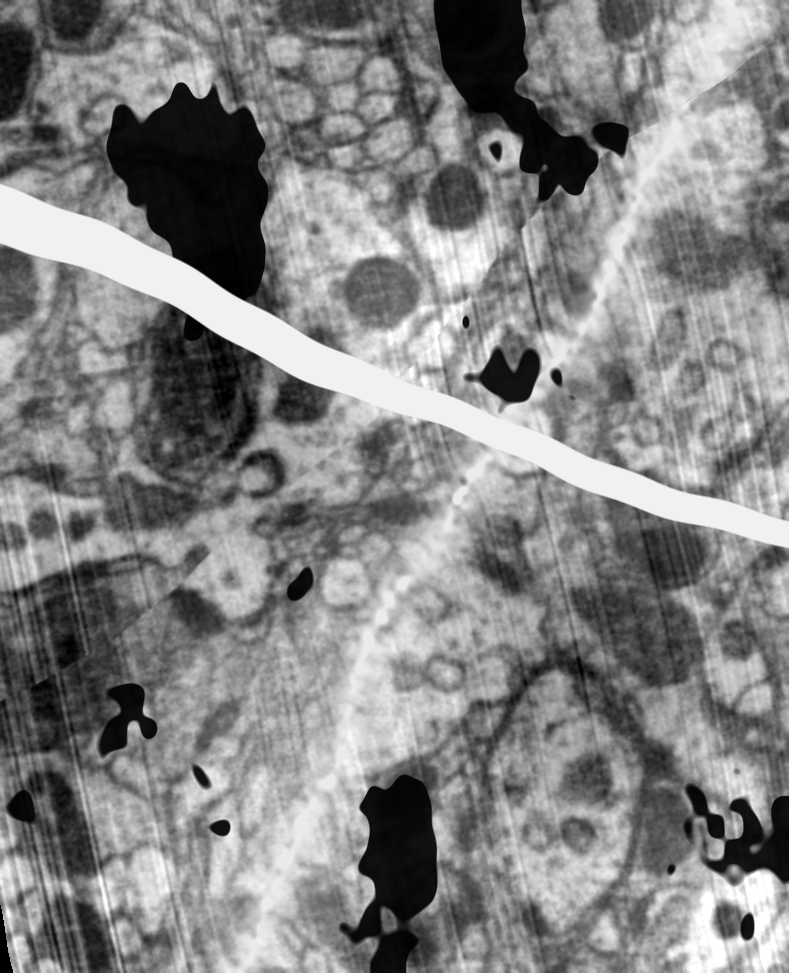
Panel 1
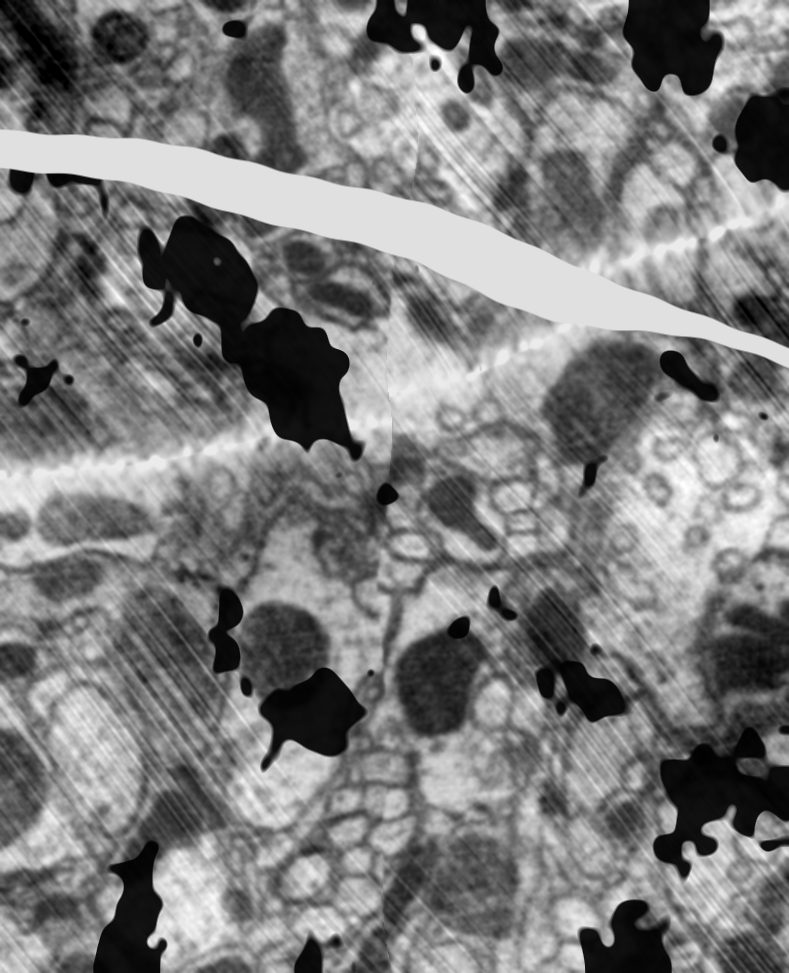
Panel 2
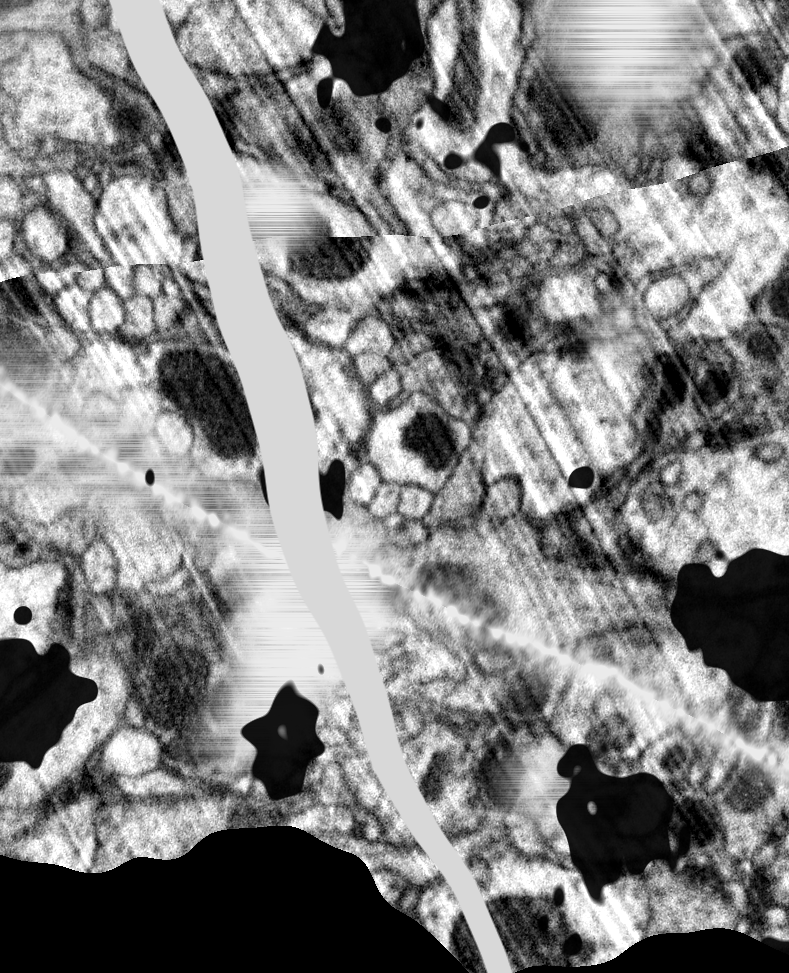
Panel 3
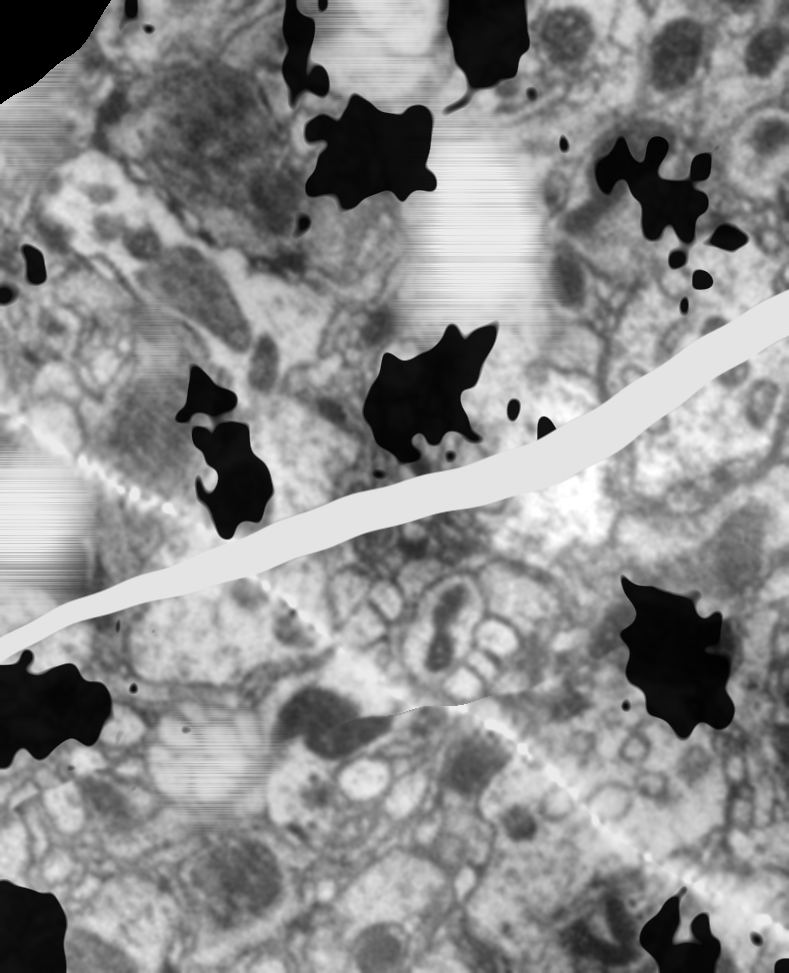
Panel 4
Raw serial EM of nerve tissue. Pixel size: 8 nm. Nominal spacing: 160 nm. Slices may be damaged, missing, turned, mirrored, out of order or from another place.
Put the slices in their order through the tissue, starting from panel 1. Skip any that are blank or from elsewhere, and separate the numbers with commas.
1, 4, 2, 3

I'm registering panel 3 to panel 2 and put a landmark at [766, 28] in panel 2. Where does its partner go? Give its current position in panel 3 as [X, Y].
[773, 872]

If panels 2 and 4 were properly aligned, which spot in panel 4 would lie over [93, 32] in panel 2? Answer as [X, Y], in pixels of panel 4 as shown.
[560, 5]

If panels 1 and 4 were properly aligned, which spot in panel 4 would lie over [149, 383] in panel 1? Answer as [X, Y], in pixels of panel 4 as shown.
[113, 397]

